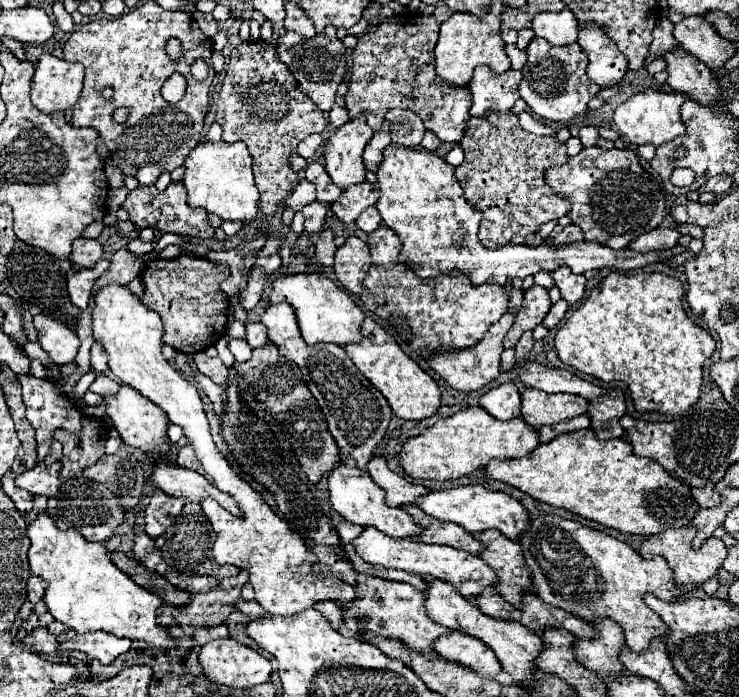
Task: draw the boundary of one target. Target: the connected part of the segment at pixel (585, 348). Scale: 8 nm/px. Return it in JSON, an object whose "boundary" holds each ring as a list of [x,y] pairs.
{"boundary":[[[610,272],[558,328],[554,336],[556,352],[564,364],[578,372],[590,374],[604,382],[622,380],[630,388],[634,406],[640,412],[660,412],[670,416],[682,414],[698,402],[704,384],[702,366],[716,348],[714,338],[688,318],[682,296],[684,286],[672,276],[660,272],[640,272],[632,276]]]}

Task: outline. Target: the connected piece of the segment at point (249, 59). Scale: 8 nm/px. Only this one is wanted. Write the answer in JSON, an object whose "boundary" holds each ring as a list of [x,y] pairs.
{"boundary":[[[262,40],[244,42],[232,50],[228,58],[228,70],[226,70],[226,76],[224,76],[220,94],[218,94],[218,102],[216,102],[216,122],[224,130],[222,134],[224,142],[232,144],[232,142],[242,140],[248,146],[250,156],[254,160],[252,168],[254,168],[256,188],[260,192],[260,212],[264,214],[274,214],[282,206],[284,198],[298,184],[300,174],[294,172],[290,166],[290,156],[296,154],[298,144],[306,136],[314,132],[322,132],[328,124],[324,112],[320,112],[320,108],[316,108],[316,104],[312,104],[308,96],[304,96],[304,90],[300,88],[300,84],[296,84],[296,78],[280,62],[280,58],[276,56],[276,46],[262,42]]]}

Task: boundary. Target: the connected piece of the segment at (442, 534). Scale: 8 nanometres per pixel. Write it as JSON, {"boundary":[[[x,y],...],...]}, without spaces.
{"boundary":[[[402,506],[408,514],[412,514],[412,520],[416,520],[416,524],[422,526],[420,536],[416,536],[416,540],[426,542],[426,544],[446,544],[452,548],[460,548],[472,554],[478,554],[484,550],[484,544],[480,540],[476,540],[474,536],[468,536],[468,532],[464,532],[464,528],[460,528],[458,524],[444,524],[428,514],[424,514],[418,506]]]}

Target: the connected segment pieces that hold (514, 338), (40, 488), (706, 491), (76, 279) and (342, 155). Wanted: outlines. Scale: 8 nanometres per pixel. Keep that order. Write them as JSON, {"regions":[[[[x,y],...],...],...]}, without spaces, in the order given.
{"regions":[[[[542,286],[528,288],[524,292],[524,302],[520,306],[520,312],[516,314],[516,320],[504,338],[504,348],[514,348],[516,342],[520,340],[522,332],[534,330],[544,320],[550,306],[552,306],[552,302],[550,302],[546,288],[542,288]]],[[[54,462],[50,466],[36,464],[32,470],[18,474],[14,482],[18,488],[28,490],[30,494],[40,494],[40,496],[52,498],[60,490],[60,478],[58,478],[60,468],[62,468],[60,462]]],[[[714,486],[692,488],[692,496],[700,504],[700,508],[712,508],[712,506],[720,504],[720,494],[714,490]]],[[[102,258],[94,268],[80,270],[80,272],[76,272],[76,274],[68,280],[68,296],[70,296],[70,300],[72,300],[74,306],[78,306],[78,308],[82,308],[82,310],[86,308],[96,278],[98,278],[100,274],[104,274],[104,272],[108,270],[108,266],[110,266],[110,260]]],[[[364,116],[348,120],[330,136],[324,152],[324,166],[332,182],[342,190],[364,182],[366,166],[362,154],[372,136],[374,130],[366,124]]]]}

